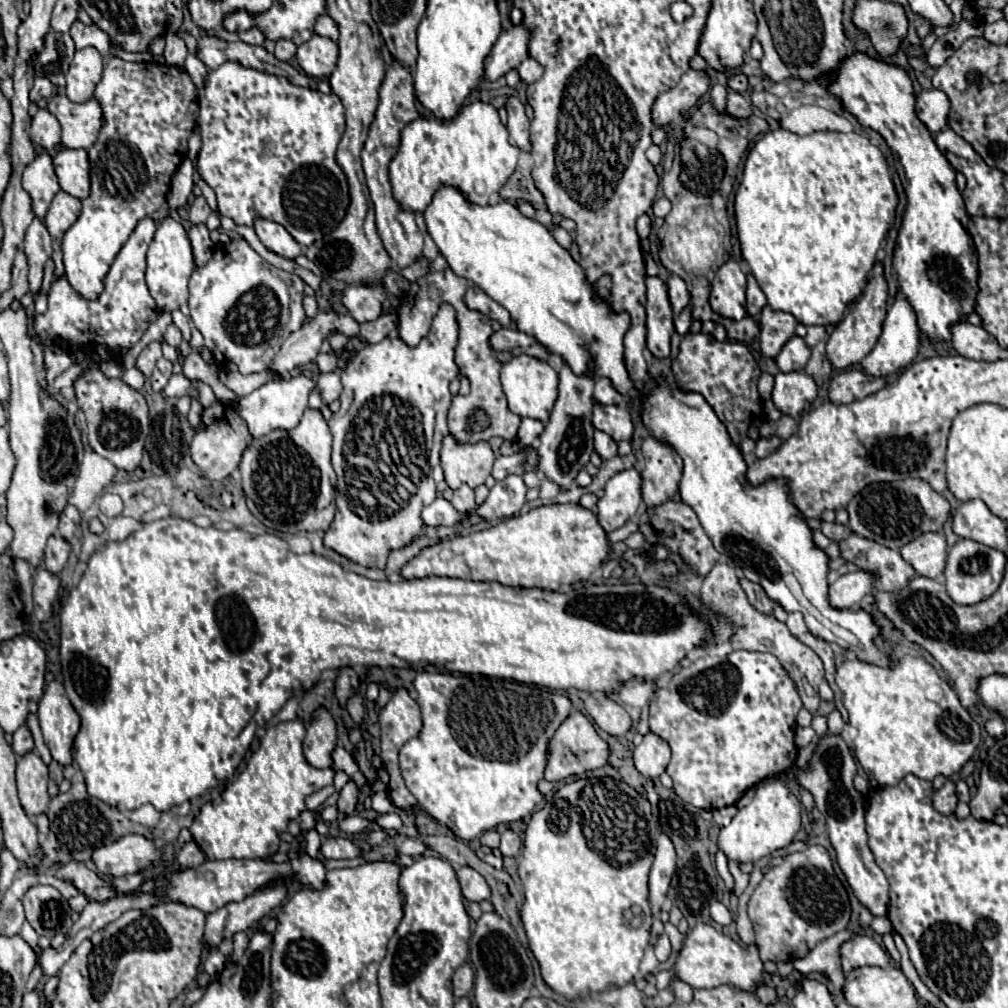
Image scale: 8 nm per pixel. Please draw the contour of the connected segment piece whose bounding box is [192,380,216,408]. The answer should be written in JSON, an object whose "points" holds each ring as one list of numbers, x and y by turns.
{"points":[[192,380,192,386,198,390,198,400,202,402,204,408,208,408,216,400,212,388,208,384,202,384,202,380]]}

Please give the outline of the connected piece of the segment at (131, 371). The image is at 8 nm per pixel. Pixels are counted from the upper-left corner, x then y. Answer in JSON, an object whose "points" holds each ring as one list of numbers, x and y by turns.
{"points":[[132,366,132,368,126,368,124,370,124,374,122,374,122,380,130,386,130,388,134,388,134,390,140,390,142,386,144,386,144,382,146,382,146,376,136,368,136,366]]}

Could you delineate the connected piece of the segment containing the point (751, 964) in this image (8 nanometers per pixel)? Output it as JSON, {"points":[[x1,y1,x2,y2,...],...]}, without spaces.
{"points":[[696,924,686,934,674,972,680,980,688,982,692,988,716,988,722,984,730,984,744,992,756,994,756,988,764,984,764,968,762,960,758,958,756,946,742,948,732,938,716,932,710,924]]}

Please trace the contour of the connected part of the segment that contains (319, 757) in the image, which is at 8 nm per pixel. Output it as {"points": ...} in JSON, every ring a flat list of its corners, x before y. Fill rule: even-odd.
{"points":[[320,708,308,724,304,738,304,756,314,768,330,768,332,748,336,744,336,724,328,710]]}

